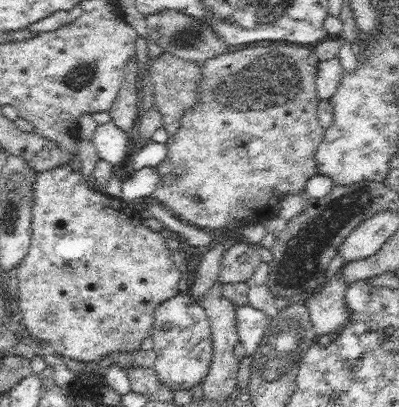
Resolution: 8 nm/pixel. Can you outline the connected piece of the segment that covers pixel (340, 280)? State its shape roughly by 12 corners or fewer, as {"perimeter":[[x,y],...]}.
{"perimeter":[[342,270],[305,306],[317,336],[337,336],[351,322]]}

